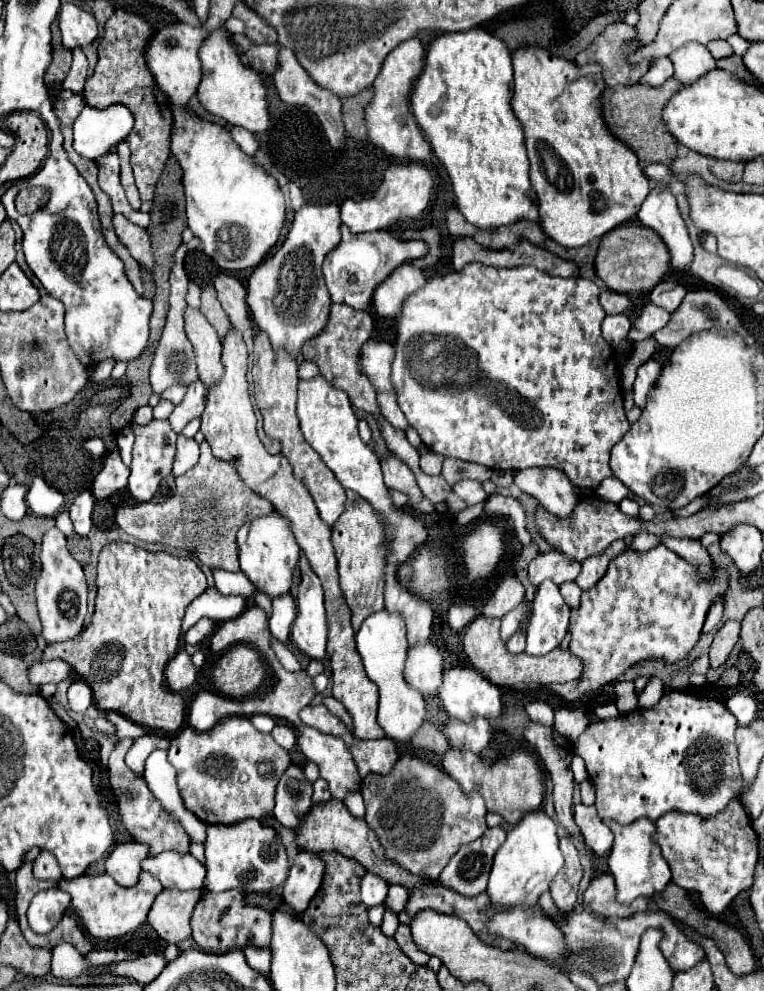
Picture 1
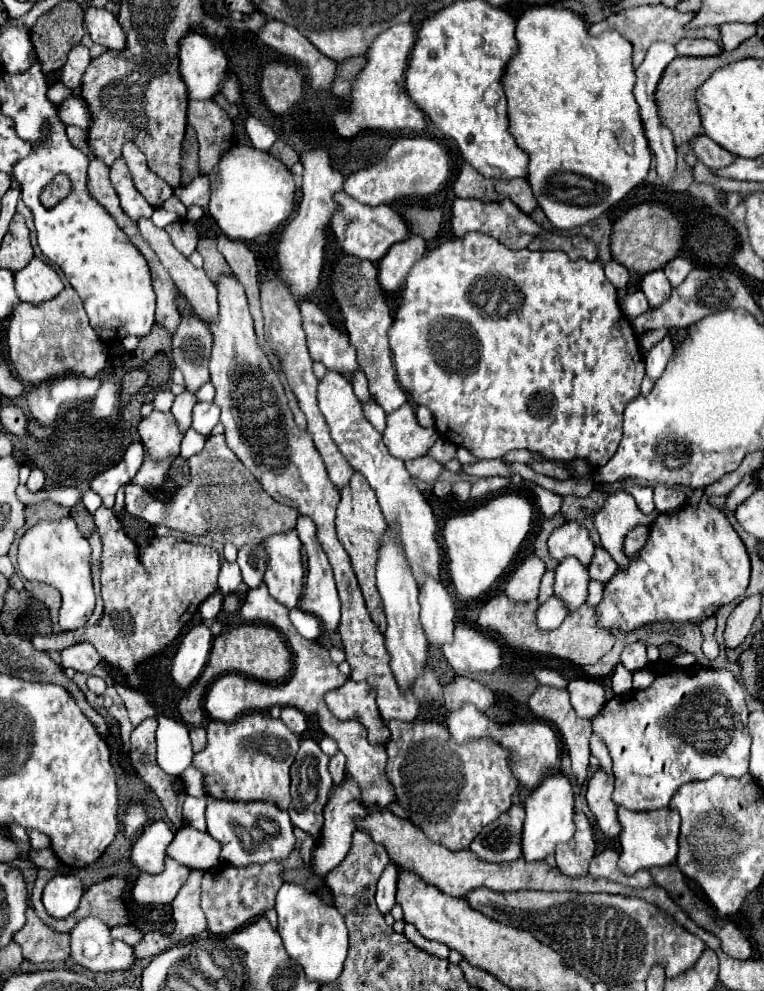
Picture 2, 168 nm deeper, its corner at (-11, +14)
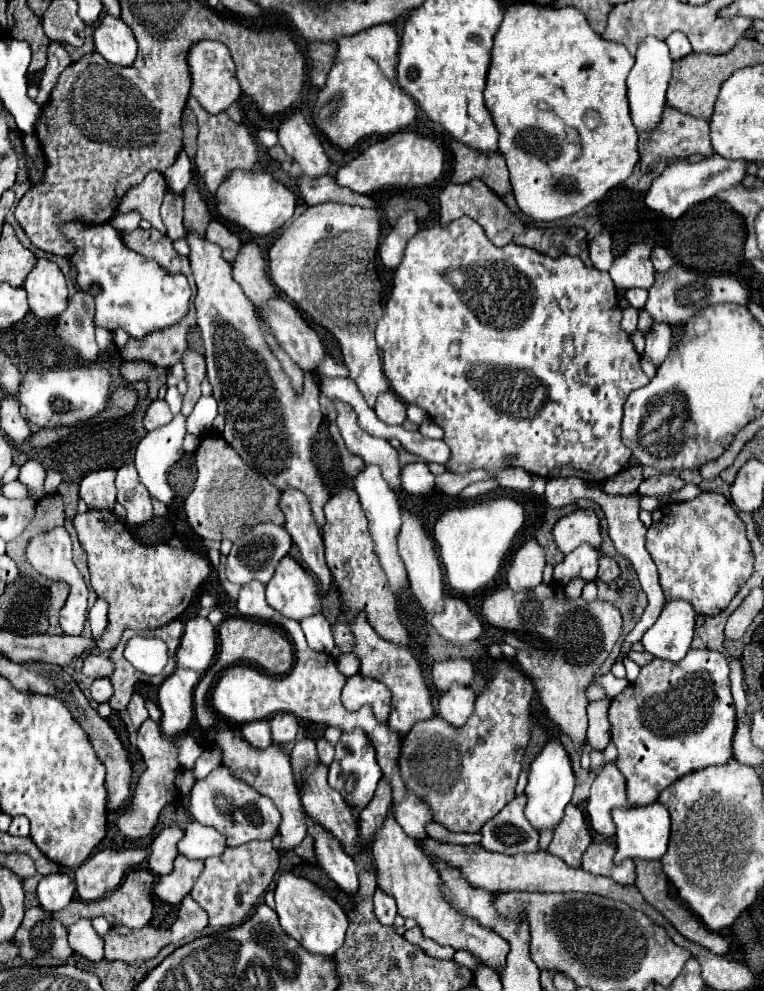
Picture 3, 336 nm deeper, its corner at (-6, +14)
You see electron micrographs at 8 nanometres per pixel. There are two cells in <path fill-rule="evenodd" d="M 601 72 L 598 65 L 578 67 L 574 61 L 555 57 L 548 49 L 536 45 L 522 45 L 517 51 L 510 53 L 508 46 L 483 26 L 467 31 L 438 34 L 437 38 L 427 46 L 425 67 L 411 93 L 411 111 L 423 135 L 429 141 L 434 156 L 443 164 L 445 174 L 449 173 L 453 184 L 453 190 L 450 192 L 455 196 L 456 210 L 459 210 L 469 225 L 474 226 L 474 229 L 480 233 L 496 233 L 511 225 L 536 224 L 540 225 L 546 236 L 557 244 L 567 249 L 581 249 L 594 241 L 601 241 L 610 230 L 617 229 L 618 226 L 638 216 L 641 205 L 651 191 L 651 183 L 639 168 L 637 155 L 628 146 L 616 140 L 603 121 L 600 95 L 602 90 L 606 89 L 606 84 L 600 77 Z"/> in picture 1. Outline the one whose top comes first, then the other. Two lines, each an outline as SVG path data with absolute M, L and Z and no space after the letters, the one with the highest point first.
M483 28L438 34L427 46L425 67L413 86L411 111L434 156L449 173L456 210L480 233L496 233L516 224L540 225L543 216L530 180L523 125L511 108L514 85L512 53L499 37Z
M522 45L512 53L514 85L511 108L521 121L525 134L530 180L543 216L541 228L548 238L567 249L581 249L601 241L610 230L638 216L648 198L651 183L638 166L637 155L616 140L603 121L600 95L606 89L598 65L578 67L574 61L555 57L544 47Z

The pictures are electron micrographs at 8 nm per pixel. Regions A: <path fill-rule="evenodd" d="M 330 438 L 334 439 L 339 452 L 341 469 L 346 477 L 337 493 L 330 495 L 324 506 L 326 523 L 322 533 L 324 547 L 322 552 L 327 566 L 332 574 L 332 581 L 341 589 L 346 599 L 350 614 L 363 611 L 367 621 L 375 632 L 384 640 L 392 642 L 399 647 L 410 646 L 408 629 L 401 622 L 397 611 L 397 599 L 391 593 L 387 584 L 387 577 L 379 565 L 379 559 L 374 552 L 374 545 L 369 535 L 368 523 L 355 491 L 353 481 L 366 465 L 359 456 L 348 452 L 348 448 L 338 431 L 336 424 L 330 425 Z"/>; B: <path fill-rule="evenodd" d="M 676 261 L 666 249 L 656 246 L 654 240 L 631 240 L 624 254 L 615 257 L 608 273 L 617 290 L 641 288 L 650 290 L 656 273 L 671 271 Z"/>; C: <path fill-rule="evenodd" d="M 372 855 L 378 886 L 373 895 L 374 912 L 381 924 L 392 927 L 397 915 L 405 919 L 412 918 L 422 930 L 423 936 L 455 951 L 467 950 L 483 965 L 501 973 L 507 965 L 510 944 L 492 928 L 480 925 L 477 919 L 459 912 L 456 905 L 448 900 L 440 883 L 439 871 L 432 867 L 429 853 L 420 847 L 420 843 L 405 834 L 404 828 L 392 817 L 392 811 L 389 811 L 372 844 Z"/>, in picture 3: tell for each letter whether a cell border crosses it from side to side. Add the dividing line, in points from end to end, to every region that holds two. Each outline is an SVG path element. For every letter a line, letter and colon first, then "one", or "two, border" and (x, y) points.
A: one
B: two, border (654, 244), (651, 248), (649, 259), (656, 272)
C: two, border (378, 887), (394, 900), (398, 914)

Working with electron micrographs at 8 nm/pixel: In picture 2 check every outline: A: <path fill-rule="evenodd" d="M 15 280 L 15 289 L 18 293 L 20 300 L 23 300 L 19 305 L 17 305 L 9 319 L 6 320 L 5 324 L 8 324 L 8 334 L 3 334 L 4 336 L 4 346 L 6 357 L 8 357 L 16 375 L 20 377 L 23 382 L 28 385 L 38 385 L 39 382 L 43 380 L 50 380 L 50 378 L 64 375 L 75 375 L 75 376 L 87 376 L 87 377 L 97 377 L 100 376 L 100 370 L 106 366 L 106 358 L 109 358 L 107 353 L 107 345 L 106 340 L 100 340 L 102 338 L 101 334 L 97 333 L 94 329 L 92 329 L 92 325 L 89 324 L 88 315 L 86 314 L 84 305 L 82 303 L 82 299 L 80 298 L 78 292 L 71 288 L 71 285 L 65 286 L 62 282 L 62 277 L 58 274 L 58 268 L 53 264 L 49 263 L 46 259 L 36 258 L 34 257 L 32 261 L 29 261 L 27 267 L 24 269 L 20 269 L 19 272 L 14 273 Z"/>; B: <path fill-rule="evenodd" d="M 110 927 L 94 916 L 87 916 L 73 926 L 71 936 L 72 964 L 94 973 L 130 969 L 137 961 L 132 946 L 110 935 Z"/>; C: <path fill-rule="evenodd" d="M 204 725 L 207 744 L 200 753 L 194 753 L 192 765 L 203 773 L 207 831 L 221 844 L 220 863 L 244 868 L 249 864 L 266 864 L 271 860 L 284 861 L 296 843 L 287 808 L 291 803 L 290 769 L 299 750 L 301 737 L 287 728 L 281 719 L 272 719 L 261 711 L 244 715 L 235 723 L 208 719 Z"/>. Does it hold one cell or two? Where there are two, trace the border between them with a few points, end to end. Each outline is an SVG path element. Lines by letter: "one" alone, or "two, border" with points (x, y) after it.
A: two, border (65, 286), (55, 296), (41, 303), (32, 304), (23, 301)
B: one
C: two, border (206, 794), (209, 793), (217, 797), (231, 799), (270, 801), (286, 811)

